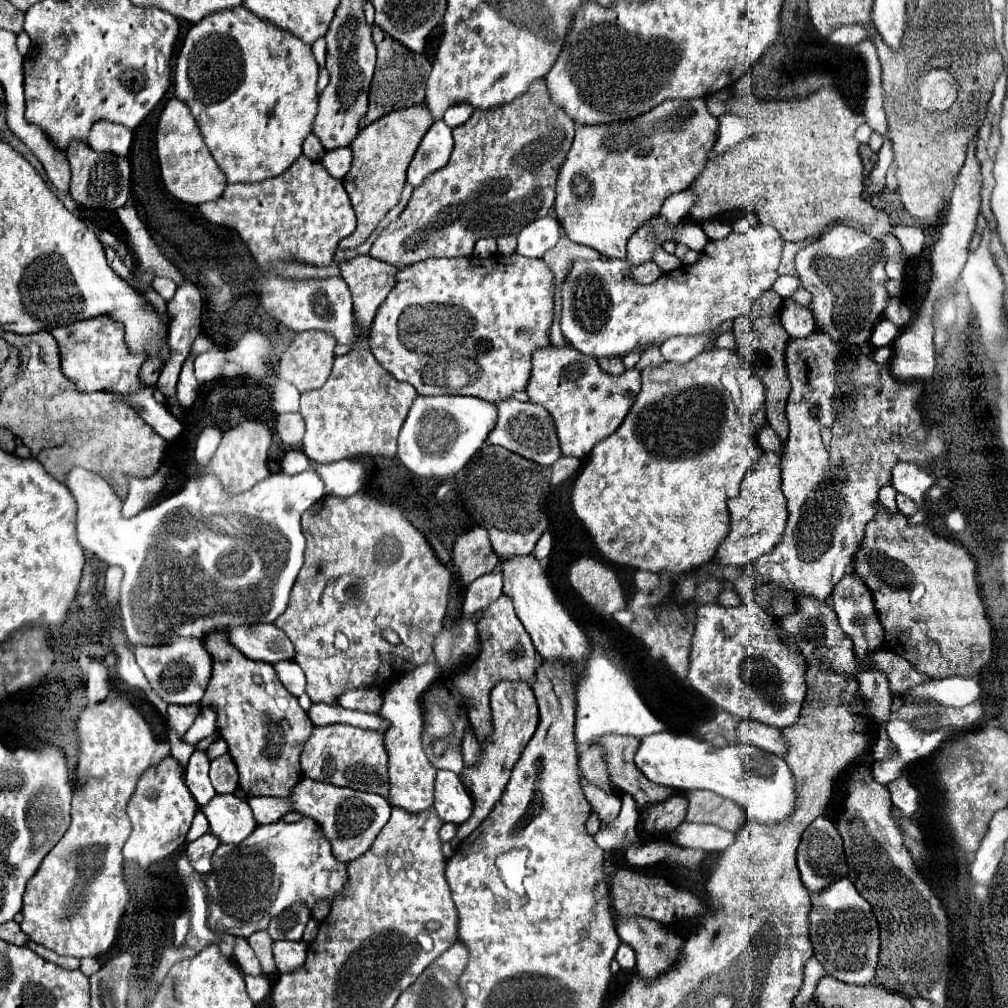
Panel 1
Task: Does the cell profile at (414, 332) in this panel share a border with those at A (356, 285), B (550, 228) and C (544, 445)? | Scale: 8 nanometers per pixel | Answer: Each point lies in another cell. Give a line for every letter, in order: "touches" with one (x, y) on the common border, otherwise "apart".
A: touches (384, 298)
B: touches (527, 255)
C: touches (504, 400)

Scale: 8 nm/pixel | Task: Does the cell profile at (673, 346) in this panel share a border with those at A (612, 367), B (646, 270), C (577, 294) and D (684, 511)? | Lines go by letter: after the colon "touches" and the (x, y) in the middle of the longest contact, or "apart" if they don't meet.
A: apart
B: apart
C: touches (684, 336)
D: touches (689, 359)

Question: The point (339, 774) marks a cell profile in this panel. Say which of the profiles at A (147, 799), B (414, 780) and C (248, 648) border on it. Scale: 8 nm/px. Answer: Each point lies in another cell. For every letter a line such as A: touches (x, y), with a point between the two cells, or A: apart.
A: apart
B: touches (387, 765)
C: apart

